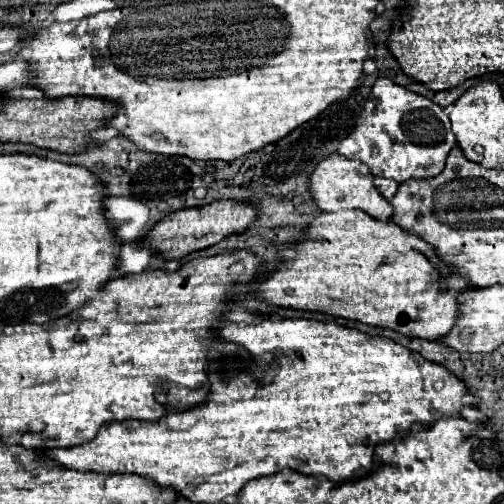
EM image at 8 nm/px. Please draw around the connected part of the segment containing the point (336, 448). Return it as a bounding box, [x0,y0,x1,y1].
[38,319,466,503]

